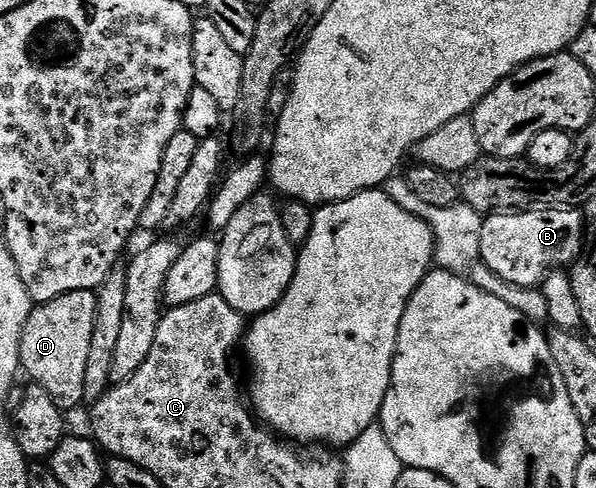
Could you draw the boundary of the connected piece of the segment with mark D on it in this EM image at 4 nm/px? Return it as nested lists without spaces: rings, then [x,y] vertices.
[[[94,290],[71,291],[59,299],[34,304],[23,327],[20,368],[29,372],[28,380],[43,387],[63,411],[70,411],[85,401],[83,371],[91,351],[91,331],[95,331],[97,294]]]

